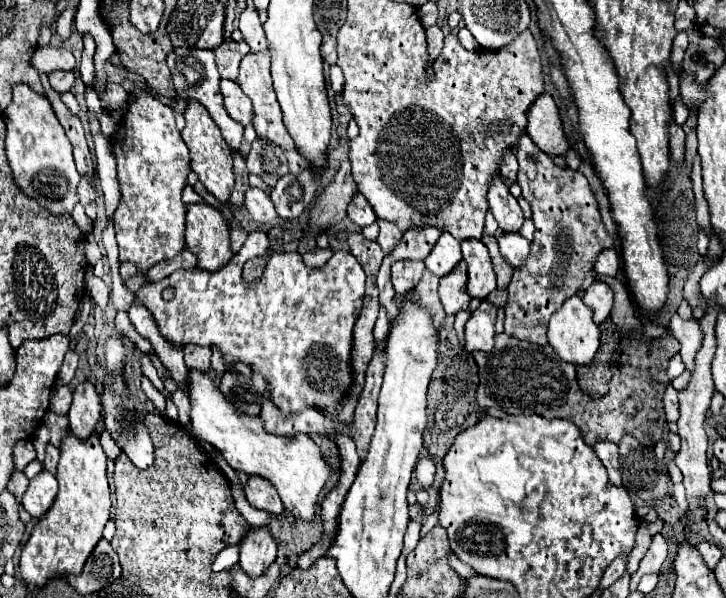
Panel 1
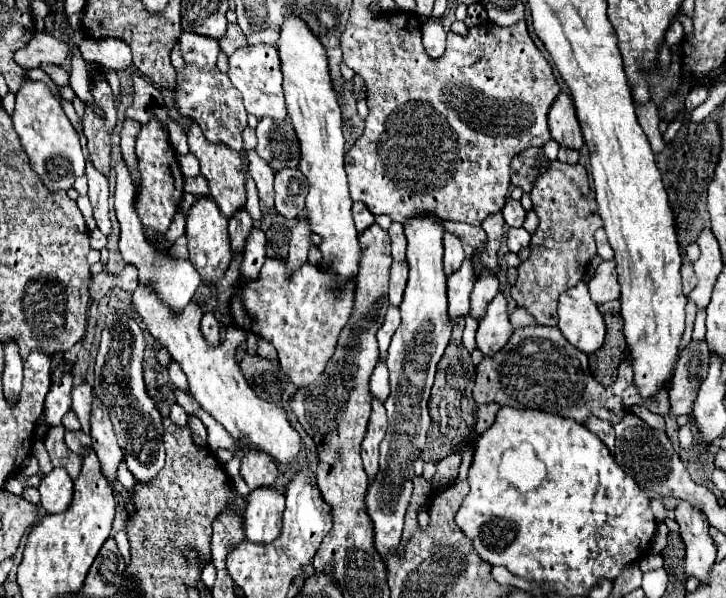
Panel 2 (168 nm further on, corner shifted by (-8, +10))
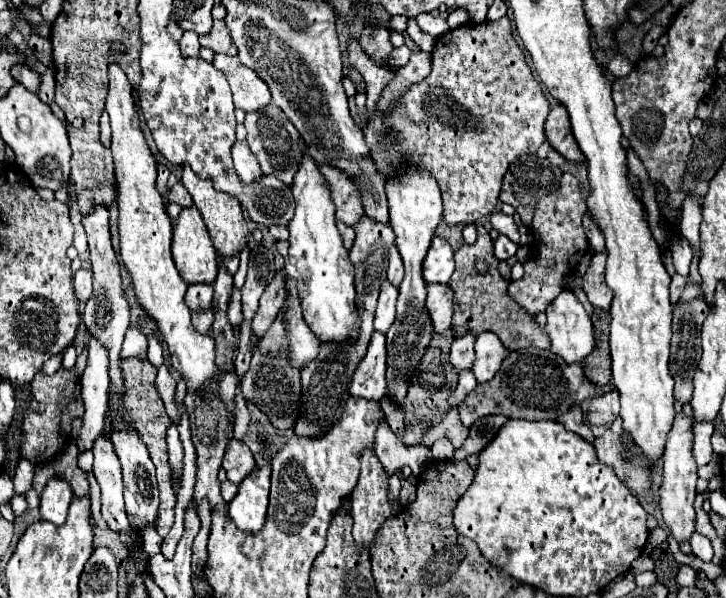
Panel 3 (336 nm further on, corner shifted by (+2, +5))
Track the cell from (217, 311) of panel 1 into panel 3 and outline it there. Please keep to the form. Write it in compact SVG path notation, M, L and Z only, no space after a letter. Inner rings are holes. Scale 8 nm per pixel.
M288 278L288 288L290 288L290 296L286 300L288 310L286 310L284 322L286 322L286 332L290 340L290 362L292 366L298 366L302 370L310 360L316 358L320 340L312 334L312 330L302 320L300 300L296 296L296 284L292 278Z

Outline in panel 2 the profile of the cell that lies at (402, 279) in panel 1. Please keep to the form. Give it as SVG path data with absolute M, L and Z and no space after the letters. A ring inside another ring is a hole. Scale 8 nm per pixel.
M394 261L392 269L390 269L390 295L388 295L392 305L402 303L406 279L408 279L408 263L406 261Z

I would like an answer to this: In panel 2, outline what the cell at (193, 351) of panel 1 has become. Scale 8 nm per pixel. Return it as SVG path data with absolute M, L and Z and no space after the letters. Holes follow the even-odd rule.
M204 313L202 323L200 323L200 331L210 347L216 347L220 343L220 325L212 313Z

